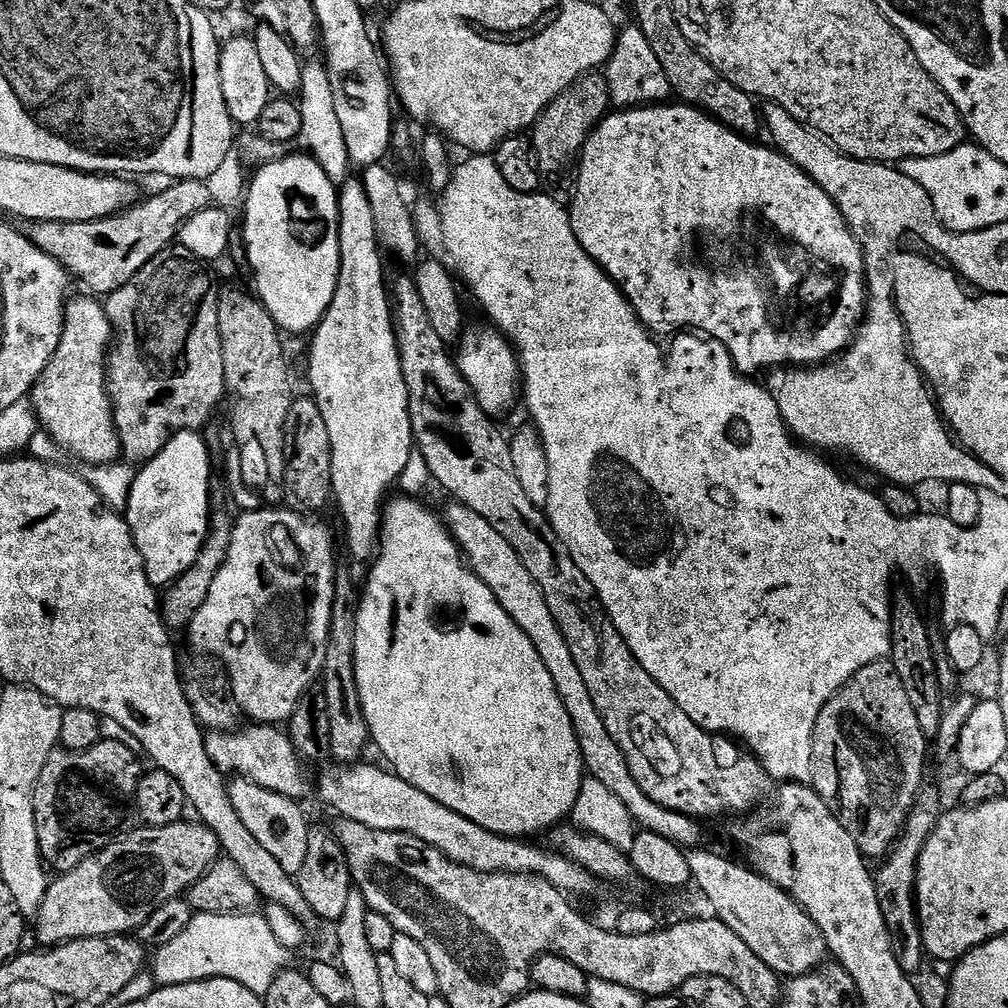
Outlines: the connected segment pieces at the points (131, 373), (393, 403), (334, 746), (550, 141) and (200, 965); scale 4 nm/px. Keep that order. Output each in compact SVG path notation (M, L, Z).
M173 246L162 250L162 254L150 258L150 262L146 262L146 266L142 266L142 270L138 270L138 274L134 274L134 278L130 282L126 282L126 286L122 286L117 292L111 292L103 301L104 313L106 313L109 322L112 324L114 337L114 347L106 356L108 400L112 403L112 417L116 423L116 433L120 439L120 451L123 459L133 466L143 466L149 460L153 460L162 450L162 446L166 446L166 442L170 442L170 438L174 434L204 430L204 427L212 420L212 411L220 403L225 403L226 389L224 386L224 363L222 362L222 338L220 337L220 319L218 318L220 298L218 288L212 285L211 274L204 268L207 268L205 261L200 260L194 254L190 254L190 250Z
M348 178L346 181L341 183L338 188L338 195L340 201L338 202L338 250L340 251L340 269L338 270L338 286L334 290L334 298L330 302L330 306L326 310L326 314L321 318L320 323L316 325L314 331L311 333L310 339L312 339L312 349L308 352L308 384L310 389L310 395L313 400L316 401L318 410L322 410L322 418L326 422L326 430L330 433L330 446L332 447L332 495L334 497L334 504L340 507L340 516L344 519L344 536L348 539L348 552L357 560L358 563L367 565L369 561L377 555L378 552L378 529L382 519L382 505L385 503L386 497L389 495L388 487L395 485L399 476L402 474L402 470L406 467L406 462L410 457L412 450L414 449L414 441L412 439L412 419L410 418L410 410L408 409L408 391L406 390L406 378L402 374L402 362L400 361L400 347L396 345L396 330L392 326L392 306L390 303L390 292L386 287L386 280L384 284L384 260L380 257L382 255L382 245L380 243L379 234L375 230L374 212L371 210L370 199L367 198L366 190L358 178Z
M337 575L334 580L332 599L331 632L328 635L326 662L321 672L320 685L326 698L328 726L330 728L330 756L337 763L350 766L357 763L370 742L368 724L361 708L358 694L356 669L353 662L353 638L356 634L356 605L358 592L348 576Z
M600 74L580 77L561 96L554 98L554 102L550 102L545 112L541 112L540 119L530 129L532 149L536 152L541 173L560 172L564 164L571 160L573 163L579 157L588 135L604 119L609 108L608 84Z
M196 912L190 926L186 926L186 930L178 934L178 938L155 949L154 956L156 961L153 964L151 961L150 972L152 968L152 976L157 980L157 985L189 984L199 980L233 980L246 986L246 990L250 990L254 995L263 998L278 973L289 967L290 952L275 938L263 915Z

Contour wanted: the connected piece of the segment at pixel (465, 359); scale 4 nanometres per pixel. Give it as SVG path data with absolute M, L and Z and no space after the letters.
M469 327L458 341L454 359L461 376L471 388L472 395L480 403L481 410L488 416L500 418L500 415L518 400L518 393L522 388L520 362L510 341L495 327L487 327Z

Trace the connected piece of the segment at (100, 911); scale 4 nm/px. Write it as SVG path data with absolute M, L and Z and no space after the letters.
M181 822L161 828L137 827L137 832L113 839L111 844L83 860L77 868L59 873L49 883L39 915L34 920L36 936L44 943L41 945L55 946L64 944L67 940L135 933L142 922L146 922L146 918L150 918L150 914L158 910L158 906L168 900L183 897L192 884L207 874L222 856L218 838L205 824L188 823Z

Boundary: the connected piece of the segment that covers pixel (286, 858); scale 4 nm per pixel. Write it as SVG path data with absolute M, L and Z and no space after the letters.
M236 778L228 784L228 797L234 802L234 810L238 810L238 818L246 825L246 830L278 858L282 870L298 874L302 870L302 862L306 862L306 846L308 845L308 833L310 823L304 817L301 805L297 801L286 798L277 792L266 790L254 782L243 778Z

